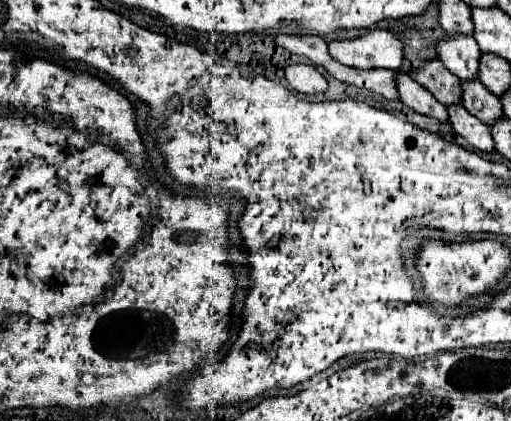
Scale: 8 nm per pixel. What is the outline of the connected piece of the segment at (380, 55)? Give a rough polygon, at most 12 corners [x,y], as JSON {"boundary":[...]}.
{"boundary":[[374,28],[332,40],[330,56],[360,70],[400,70],[402,42]]}

